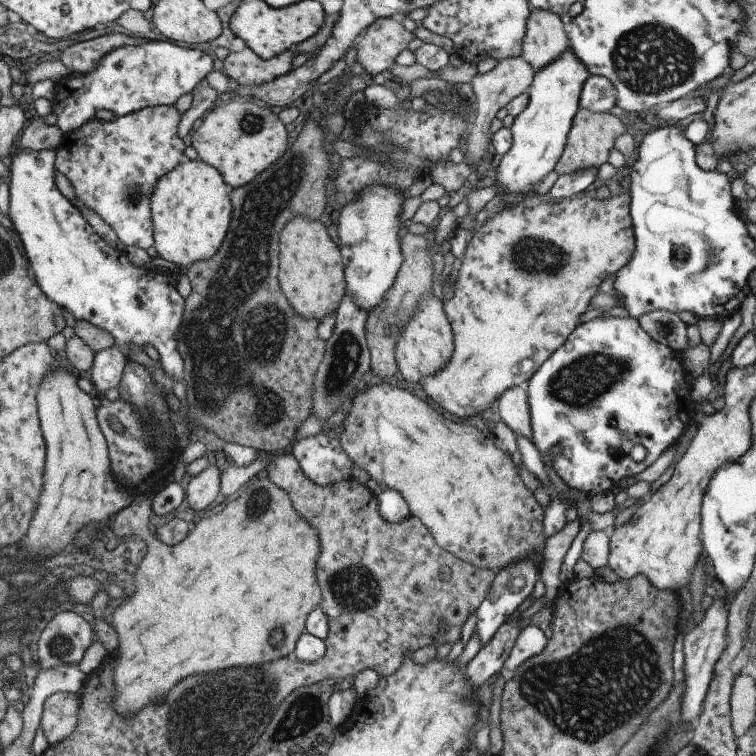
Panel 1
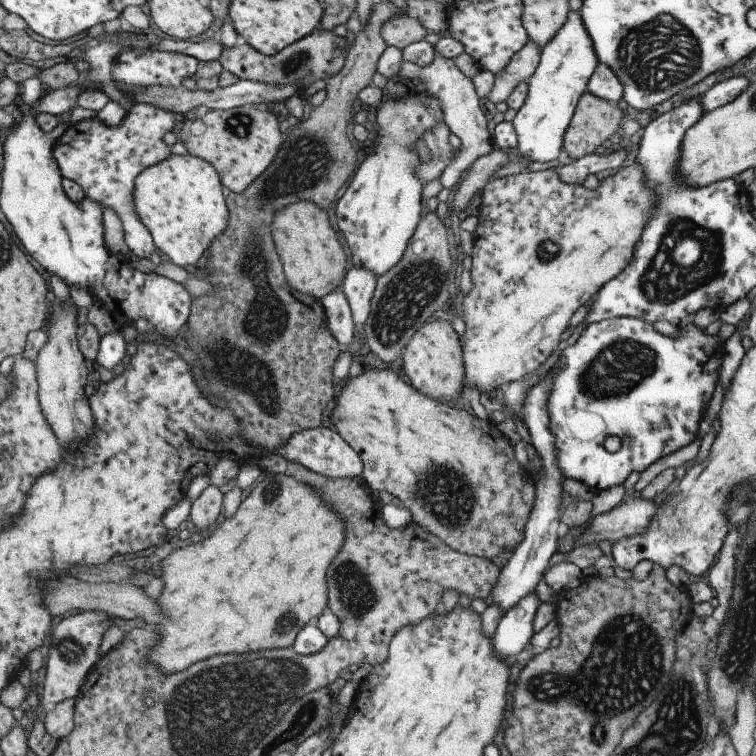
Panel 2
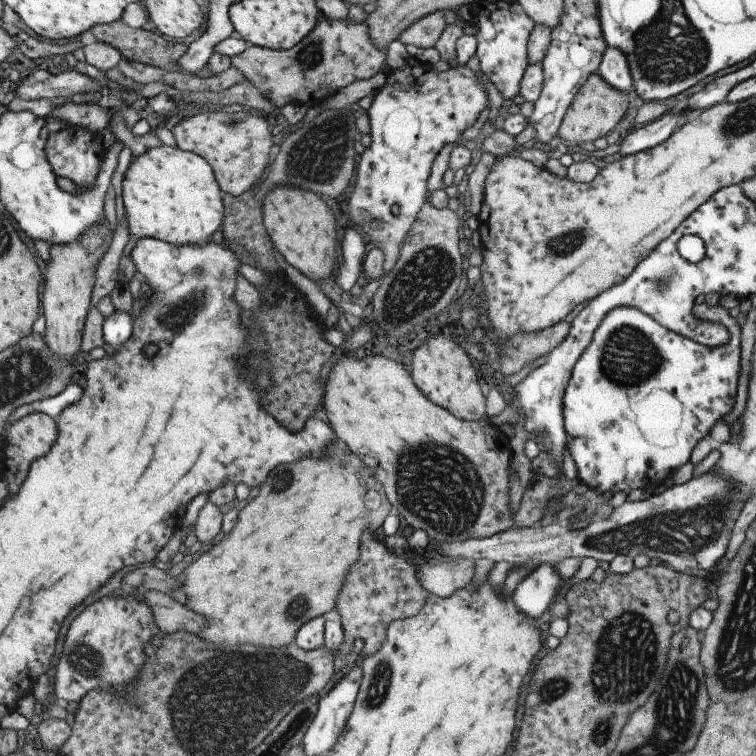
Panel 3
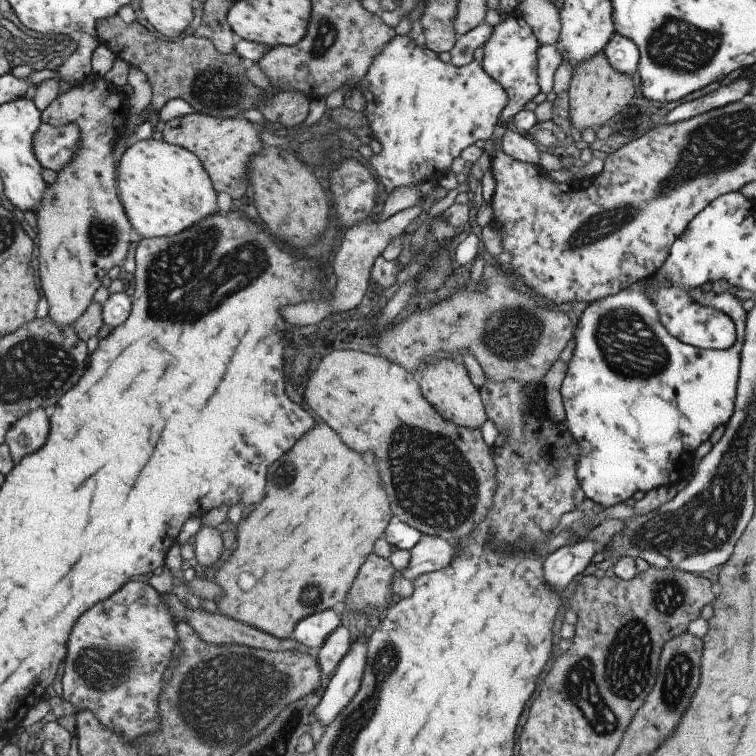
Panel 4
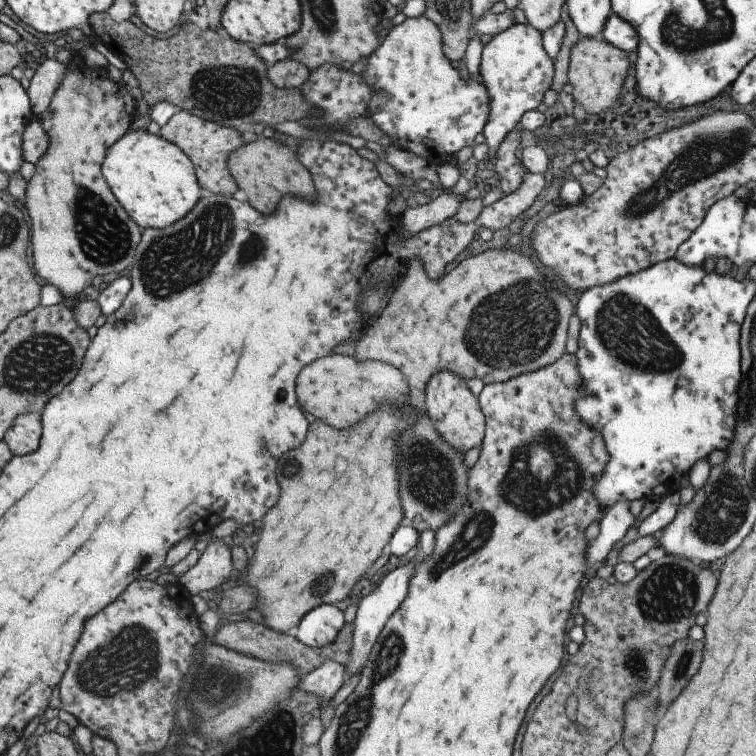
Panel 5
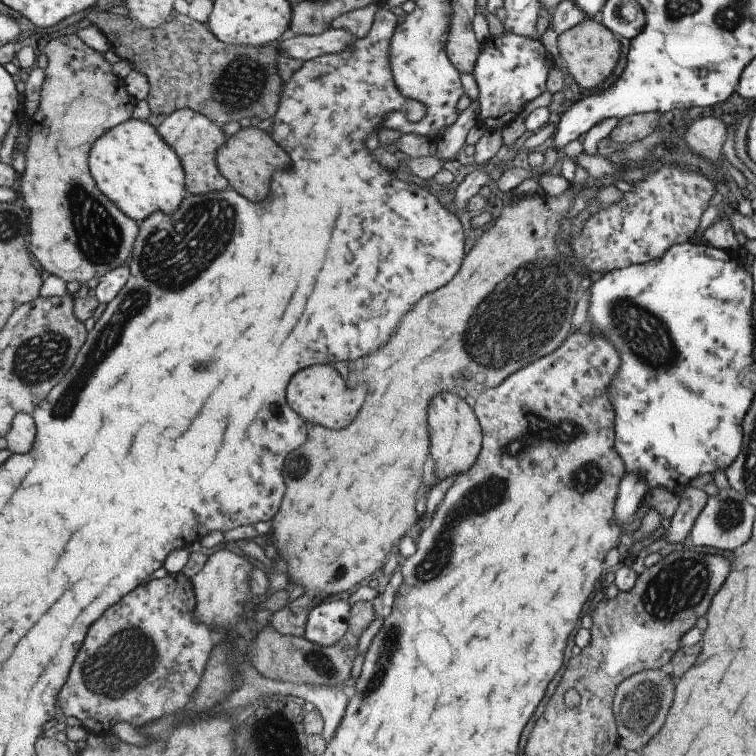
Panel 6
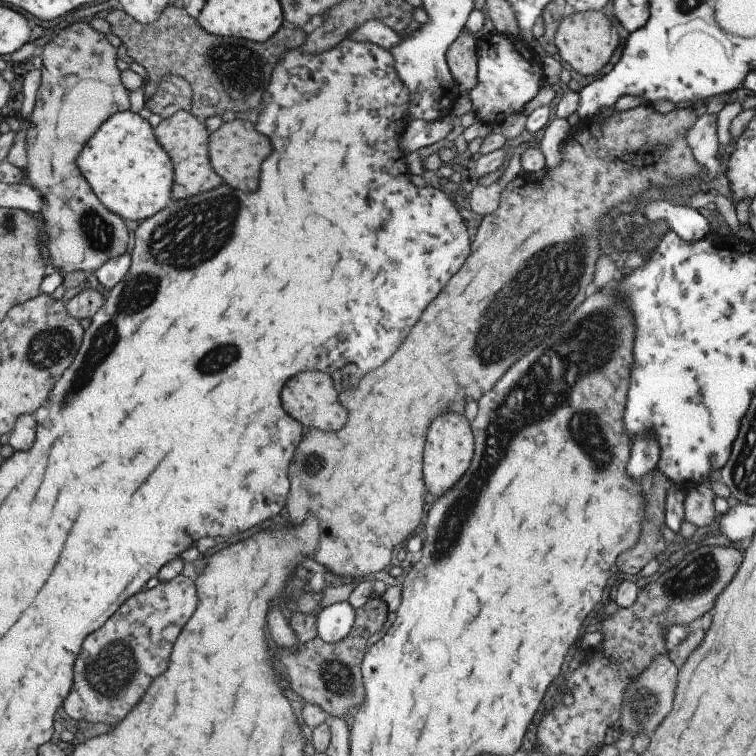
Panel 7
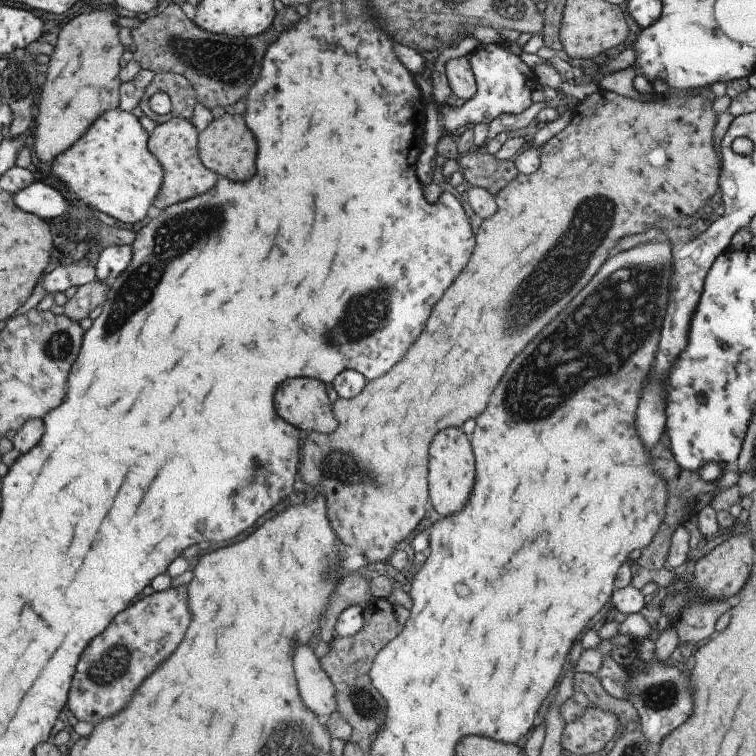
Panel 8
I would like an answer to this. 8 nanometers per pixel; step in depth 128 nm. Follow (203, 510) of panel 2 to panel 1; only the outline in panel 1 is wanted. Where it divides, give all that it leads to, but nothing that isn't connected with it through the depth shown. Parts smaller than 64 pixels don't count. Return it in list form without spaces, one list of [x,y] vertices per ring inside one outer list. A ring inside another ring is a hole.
[[[213,465],[205,467],[203,472],[187,478],[187,482],[182,482],[184,496],[191,510],[198,514],[200,510],[205,510],[209,504],[220,499],[220,473]]]

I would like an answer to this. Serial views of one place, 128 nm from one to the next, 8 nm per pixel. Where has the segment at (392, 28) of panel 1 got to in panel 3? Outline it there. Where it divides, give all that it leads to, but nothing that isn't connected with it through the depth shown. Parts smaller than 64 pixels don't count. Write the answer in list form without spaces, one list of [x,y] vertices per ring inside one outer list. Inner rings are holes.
[[[442,10],[426,14],[409,25],[397,38],[401,43],[421,48],[431,48],[437,42],[440,32],[445,28]]]

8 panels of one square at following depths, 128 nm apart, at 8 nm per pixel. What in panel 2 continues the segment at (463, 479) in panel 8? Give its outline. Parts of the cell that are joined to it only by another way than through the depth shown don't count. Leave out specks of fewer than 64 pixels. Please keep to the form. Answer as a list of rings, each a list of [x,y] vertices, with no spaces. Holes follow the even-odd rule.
[[[437,319],[420,326],[404,346],[401,362],[403,374],[409,378],[411,386],[430,399],[451,402],[462,394],[464,378],[461,344],[450,322]]]

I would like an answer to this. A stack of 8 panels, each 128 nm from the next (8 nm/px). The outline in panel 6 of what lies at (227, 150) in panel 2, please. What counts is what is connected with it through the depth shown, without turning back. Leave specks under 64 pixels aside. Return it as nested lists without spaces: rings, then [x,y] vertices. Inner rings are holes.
[[[184,108],[177,109],[163,117],[156,131],[180,160],[184,174],[184,190],[187,194],[203,194],[203,192],[213,192],[213,190],[217,192],[217,190],[223,190],[227,186],[225,177],[221,176],[214,161],[217,147],[224,143],[226,136],[215,123],[191,109]]]

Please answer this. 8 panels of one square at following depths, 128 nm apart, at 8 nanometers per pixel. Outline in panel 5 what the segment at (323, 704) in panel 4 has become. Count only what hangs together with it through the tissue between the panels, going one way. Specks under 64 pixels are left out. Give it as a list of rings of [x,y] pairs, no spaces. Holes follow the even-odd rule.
[[[429,529],[422,530],[418,533],[419,537],[419,548],[414,548],[413,552],[409,555],[409,560],[404,563],[395,564],[395,569],[391,569],[379,582],[378,585],[375,585],[374,589],[366,594],[364,597],[360,598],[358,602],[358,609],[355,615],[355,619],[352,622],[353,630],[352,630],[352,637],[351,637],[351,648],[350,648],[350,657],[349,660],[346,662],[344,668],[344,676],[343,680],[345,679],[345,674],[355,674],[357,670],[361,670],[362,666],[364,665],[365,659],[375,642],[376,636],[381,632],[381,628],[385,624],[385,621],[395,612],[395,609],[401,604],[401,601],[405,598],[407,589],[408,589],[408,580],[411,576],[411,573],[414,571],[414,568],[417,565],[420,565],[420,562],[432,551],[432,546],[434,543],[434,532]]]

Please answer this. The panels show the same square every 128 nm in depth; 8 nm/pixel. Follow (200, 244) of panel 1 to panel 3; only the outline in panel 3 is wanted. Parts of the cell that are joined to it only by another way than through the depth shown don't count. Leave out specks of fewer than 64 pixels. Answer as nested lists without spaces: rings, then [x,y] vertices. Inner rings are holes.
[[[161,145],[132,158],[121,181],[121,200],[129,240],[121,257],[130,255],[139,239],[161,239],[175,246],[205,242],[221,226],[222,195],[212,170],[200,156]]]

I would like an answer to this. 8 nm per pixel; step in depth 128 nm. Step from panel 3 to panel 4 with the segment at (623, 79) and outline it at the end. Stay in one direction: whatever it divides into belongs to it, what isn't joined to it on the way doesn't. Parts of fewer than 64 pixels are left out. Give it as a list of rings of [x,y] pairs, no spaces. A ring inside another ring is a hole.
[[[613,32],[608,43],[602,48],[610,65],[619,72],[629,75],[638,63],[638,48],[627,37]]]

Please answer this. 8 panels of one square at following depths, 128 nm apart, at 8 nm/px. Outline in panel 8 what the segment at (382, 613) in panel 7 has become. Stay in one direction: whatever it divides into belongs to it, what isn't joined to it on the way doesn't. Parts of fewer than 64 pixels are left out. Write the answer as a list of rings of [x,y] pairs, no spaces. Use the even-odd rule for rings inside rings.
[[[373,597],[362,608],[364,623],[361,630],[358,630],[350,637],[337,637],[328,644],[329,651],[326,656],[320,660],[318,659],[325,676],[332,682],[334,692],[331,700],[335,710],[341,713],[341,716],[349,723],[350,728],[357,730],[357,732],[363,732],[363,740],[349,740],[349,742],[357,744],[361,750],[363,750],[363,746],[369,748],[369,740],[371,740],[373,732],[377,732],[377,728],[381,728],[381,720],[385,720],[385,702],[381,700],[380,692],[375,690],[368,675],[370,664],[373,662],[377,651],[387,645],[390,640],[393,640],[397,636],[397,632],[401,632],[401,628],[403,628],[395,619],[396,616],[393,614],[392,604],[387,599]]]

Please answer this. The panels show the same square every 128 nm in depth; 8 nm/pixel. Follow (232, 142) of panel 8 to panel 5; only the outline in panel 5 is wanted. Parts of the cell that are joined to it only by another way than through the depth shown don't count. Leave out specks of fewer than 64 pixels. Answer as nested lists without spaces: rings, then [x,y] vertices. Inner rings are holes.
[[[258,136],[255,140],[243,143],[228,154],[226,167],[239,190],[247,194],[247,202],[263,214],[277,208],[277,200],[283,194],[297,194],[301,198],[313,198],[313,184],[309,172],[295,160],[293,152],[271,137]]]

